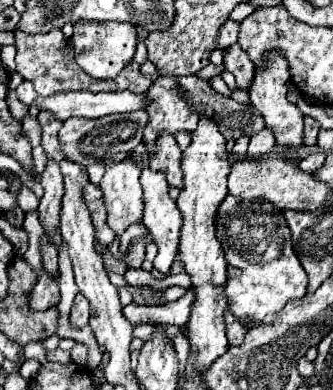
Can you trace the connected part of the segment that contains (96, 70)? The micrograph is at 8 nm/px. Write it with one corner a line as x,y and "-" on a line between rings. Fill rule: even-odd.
76,22
74,24
74,36
72,36
72,44
74,44
74,52
76,52
76,62
78,66
90,74
92,78
112,78
118,76
118,72
122,72
122,68
126,64
132,62
134,54
136,54
136,44
138,44
138,36
136,36
136,28
130,22

